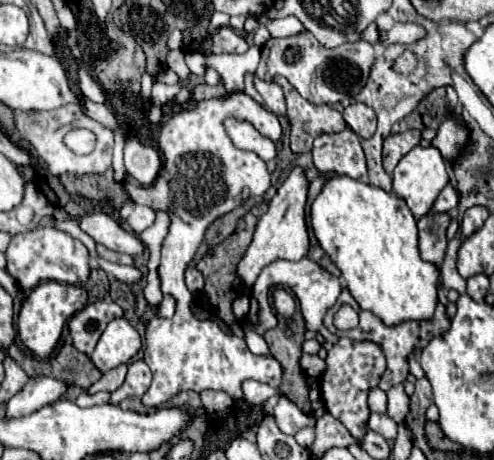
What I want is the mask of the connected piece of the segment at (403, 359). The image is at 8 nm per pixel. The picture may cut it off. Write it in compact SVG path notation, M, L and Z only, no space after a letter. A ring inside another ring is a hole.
M344 289L342 295L340 295L340 299L338 299L338 303L326 313L326 317L324 317L324 325L326 325L332 333L336 333L338 337L344 337L344 335L346 335L346 337L356 339L356 341L370 339L370 341L378 343L378 345L384 349L388 367L386 367L386 373L384 373L382 379L380 379L380 389L382 389L382 391L388 391L390 387L404 383L406 377L410 375L408 359L414 355L414 349L422 349L433 337L441 336L448 331L448 329L450 329L450 319L448 319L448 315L446 315L446 307L444 307L442 303L438 303L438 307L436 307L436 315L434 315L434 319L430 319L430 321L420 321L420 323L416 323L416 321L406 321L406 323L400 323L400 325L394 325L394 327L386 327L386 325L384 325L378 317L374 317L370 311L362 311L362 309L358 309L358 303L352 299L352 295L348 293L348 289ZM344 303L352 305L352 307L358 311L358 315L360 315L360 325L358 325L356 329L350 329L350 331L338 331L338 329L332 325L332 317L334 317L334 313L336 313L338 307L344 305Z

